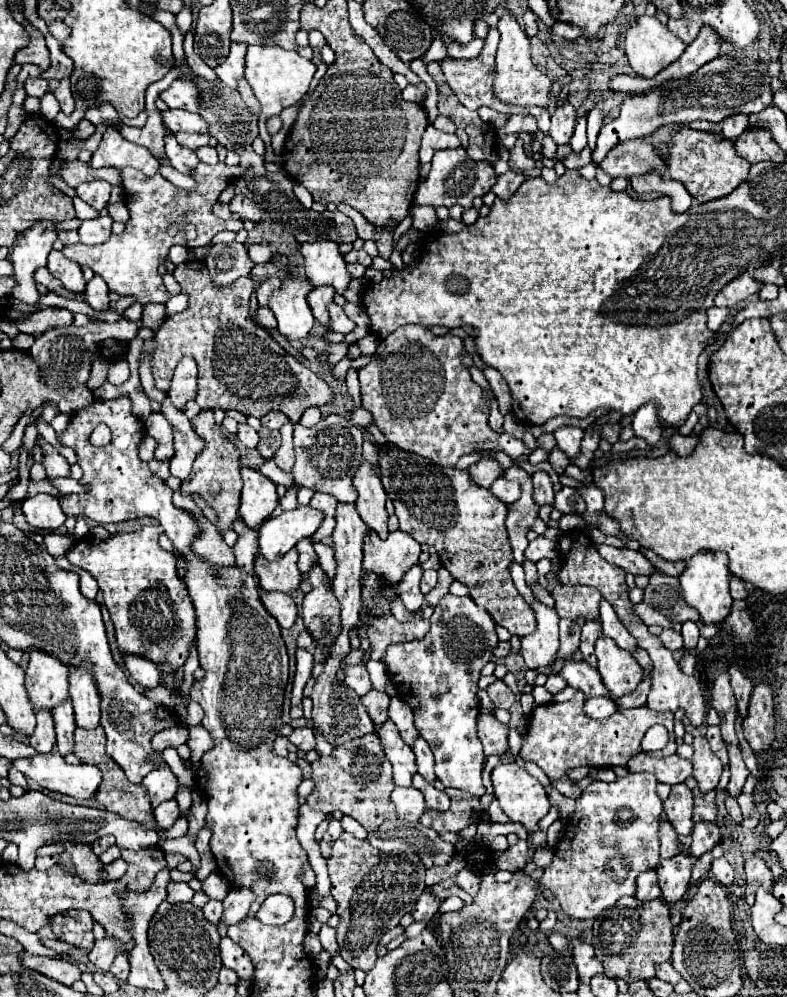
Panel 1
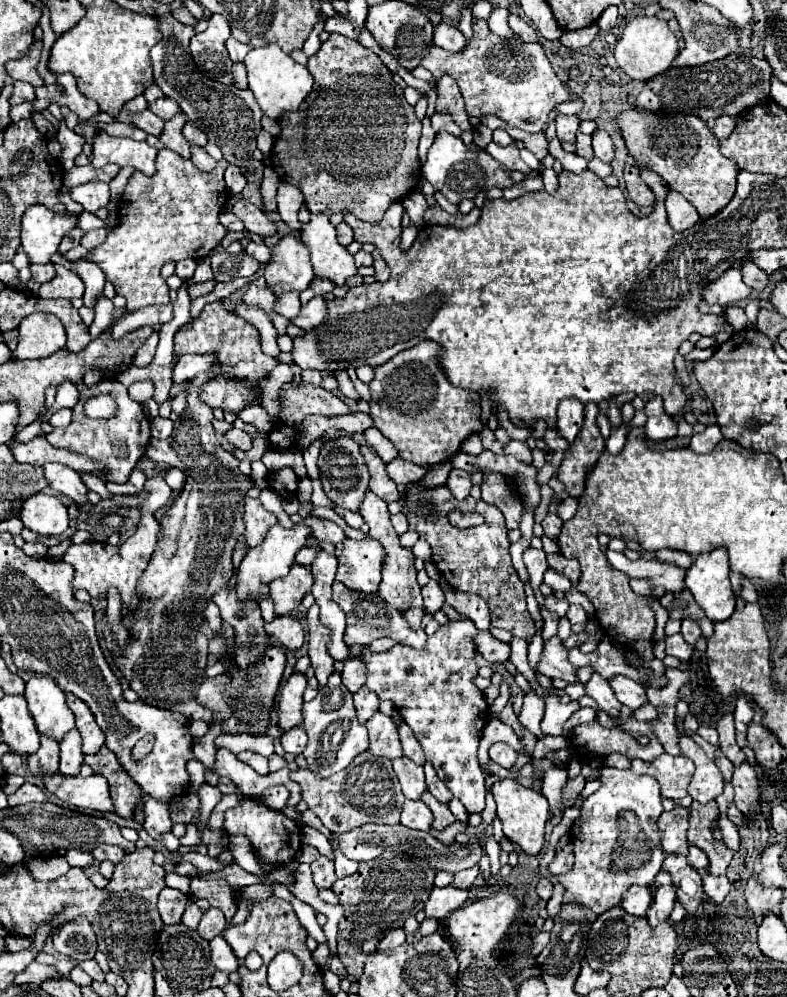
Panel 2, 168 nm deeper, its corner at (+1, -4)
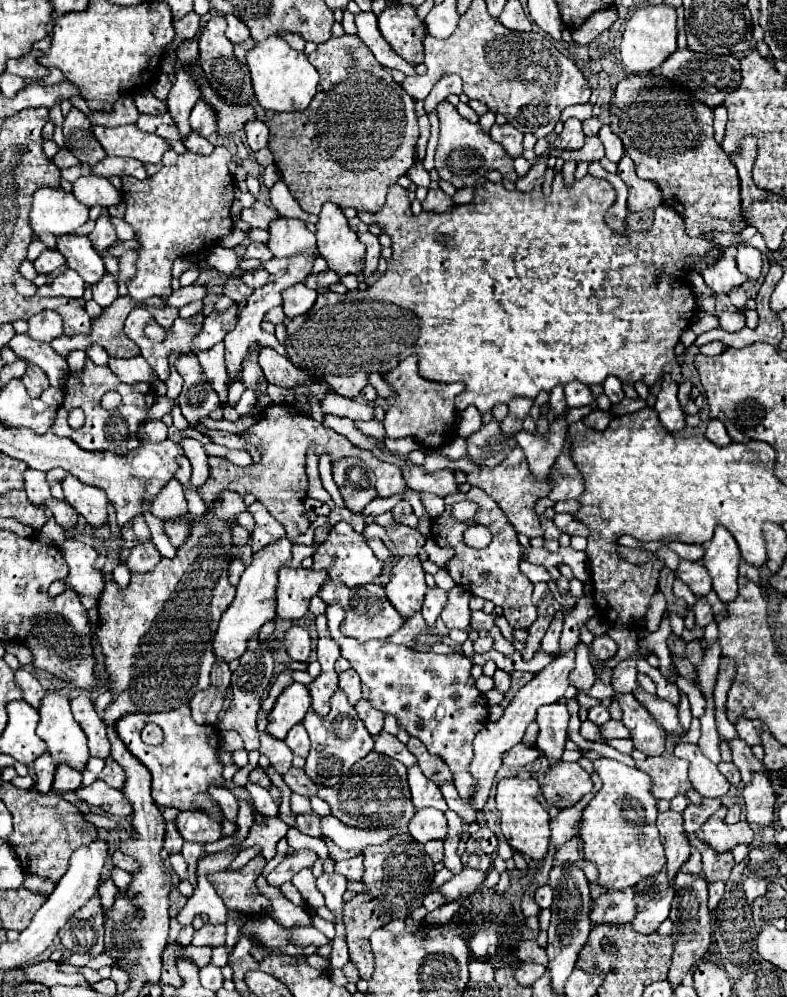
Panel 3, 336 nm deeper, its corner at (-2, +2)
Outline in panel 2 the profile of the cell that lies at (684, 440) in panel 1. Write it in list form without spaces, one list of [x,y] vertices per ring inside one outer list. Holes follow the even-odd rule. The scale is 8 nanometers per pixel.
[[[717,424],[715,426],[707,426],[705,432],[693,434],[693,438],[689,442],[689,448],[693,452],[697,452],[697,454],[709,454],[719,444],[721,438],[723,438],[723,434],[721,434],[721,430],[719,430]]]

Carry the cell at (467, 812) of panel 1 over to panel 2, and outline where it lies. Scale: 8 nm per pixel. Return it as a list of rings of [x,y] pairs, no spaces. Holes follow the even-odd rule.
[[[455,820],[455,822],[453,822],[453,824],[449,824],[445,830],[435,830],[435,828],[431,828],[431,830],[429,830],[429,834],[431,834],[433,838],[441,840],[443,844],[451,844],[451,842],[455,842],[455,836],[457,836],[459,832],[463,832],[465,828],[467,828],[467,824],[465,824],[465,822]]]

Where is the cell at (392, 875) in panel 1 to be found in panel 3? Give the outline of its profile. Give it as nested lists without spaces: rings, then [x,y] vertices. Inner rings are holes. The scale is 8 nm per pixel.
[[[392,840],[384,846],[368,846],[364,850],[364,884],[366,892],[356,894],[350,902],[344,902],[342,908],[342,920],[346,926],[348,936],[348,950],[350,950],[350,962],[358,968],[360,976],[364,980],[372,978],[374,972],[374,954],[370,950],[370,934],[384,924],[388,924],[392,918],[406,918],[412,910],[422,904],[422,898],[430,892],[432,876],[434,876],[434,862],[426,856],[426,850],[420,842],[410,840]]]

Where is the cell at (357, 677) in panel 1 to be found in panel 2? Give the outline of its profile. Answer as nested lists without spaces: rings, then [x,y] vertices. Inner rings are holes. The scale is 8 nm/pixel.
[[[361,686],[361,690],[357,690],[357,694],[353,694],[353,700],[355,700],[357,718],[363,724],[379,710],[379,698],[373,694],[373,690],[365,690],[365,686]]]

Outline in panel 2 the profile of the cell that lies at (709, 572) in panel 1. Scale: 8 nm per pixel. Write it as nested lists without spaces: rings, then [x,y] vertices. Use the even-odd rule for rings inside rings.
[[[725,548],[699,554],[687,570],[685,586],[691,590],[695,602],[711,622],[731,618],[735,610],[735,596],[729,584],[729,562]]]

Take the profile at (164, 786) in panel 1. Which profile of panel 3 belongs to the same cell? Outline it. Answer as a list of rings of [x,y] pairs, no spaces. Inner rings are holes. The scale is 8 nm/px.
[[[166,822],[166,838],[164,838],[164,850],[168,850],[168,854],[178,854],[182,850],[182,836],[178,834],[174,822]]]

